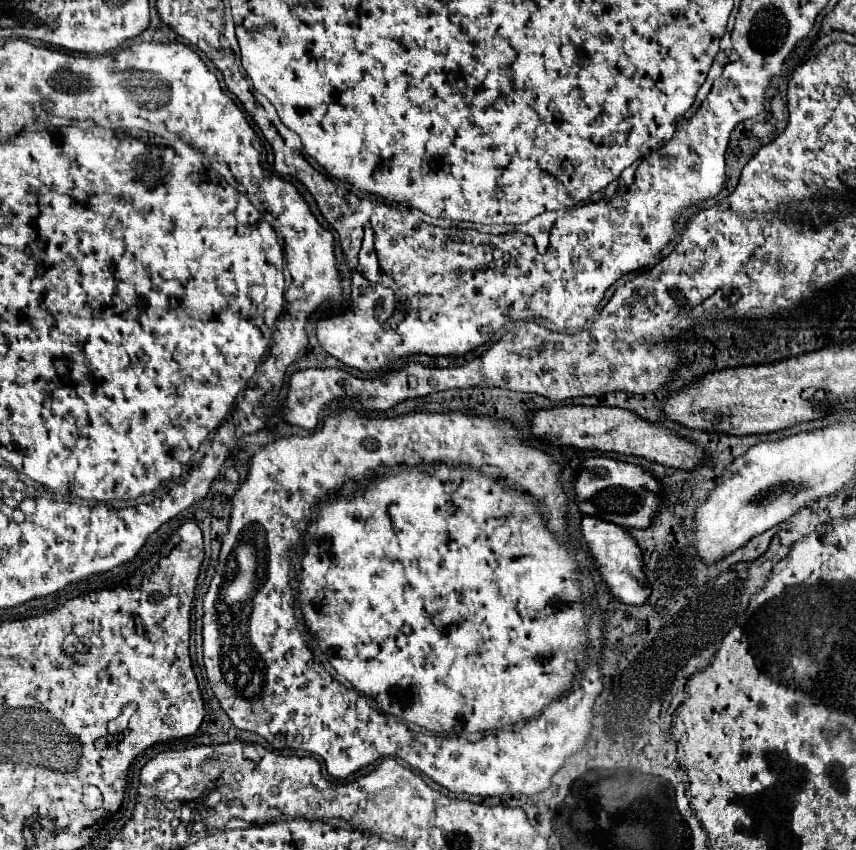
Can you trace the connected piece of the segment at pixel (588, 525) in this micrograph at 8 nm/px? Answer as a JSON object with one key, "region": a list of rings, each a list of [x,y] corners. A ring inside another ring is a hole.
{"region":[[[583,517],[581,519],[581,535],[587,539],[589,551],[595,559],[595,565],[599,569],[599,575],[603,583],[607,585],[611,597],[615,597],[621,603],[631,603],[631,605],[641,605],[647,601],[651,589],[647,587],[645,575],[643,575],[643,561],[641,561],[641,551],[635,543],[635,539],[621,529],[619,525],[605,523],[597,517]]]}

